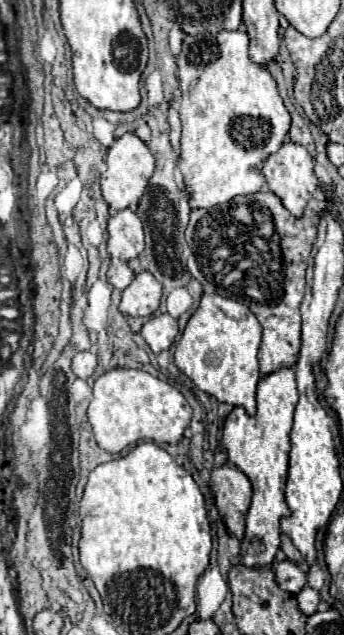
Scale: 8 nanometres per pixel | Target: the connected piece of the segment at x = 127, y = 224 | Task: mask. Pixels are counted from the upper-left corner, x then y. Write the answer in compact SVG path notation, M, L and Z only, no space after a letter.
M129 208L113 212L107 220L107 252L129 262L143 252L143 246L143 222L139 216Z

